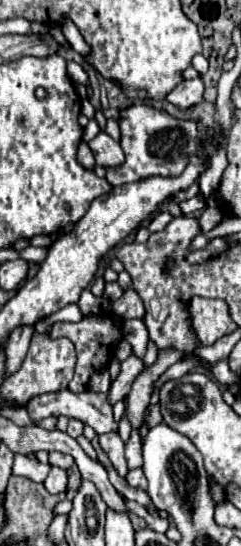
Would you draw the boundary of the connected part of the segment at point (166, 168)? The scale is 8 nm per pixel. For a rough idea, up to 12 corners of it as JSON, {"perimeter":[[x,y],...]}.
{"perimeter":[[153,107],[123,109],[127,159],[111,187],[179,175],[205,155],[193,121]]}

